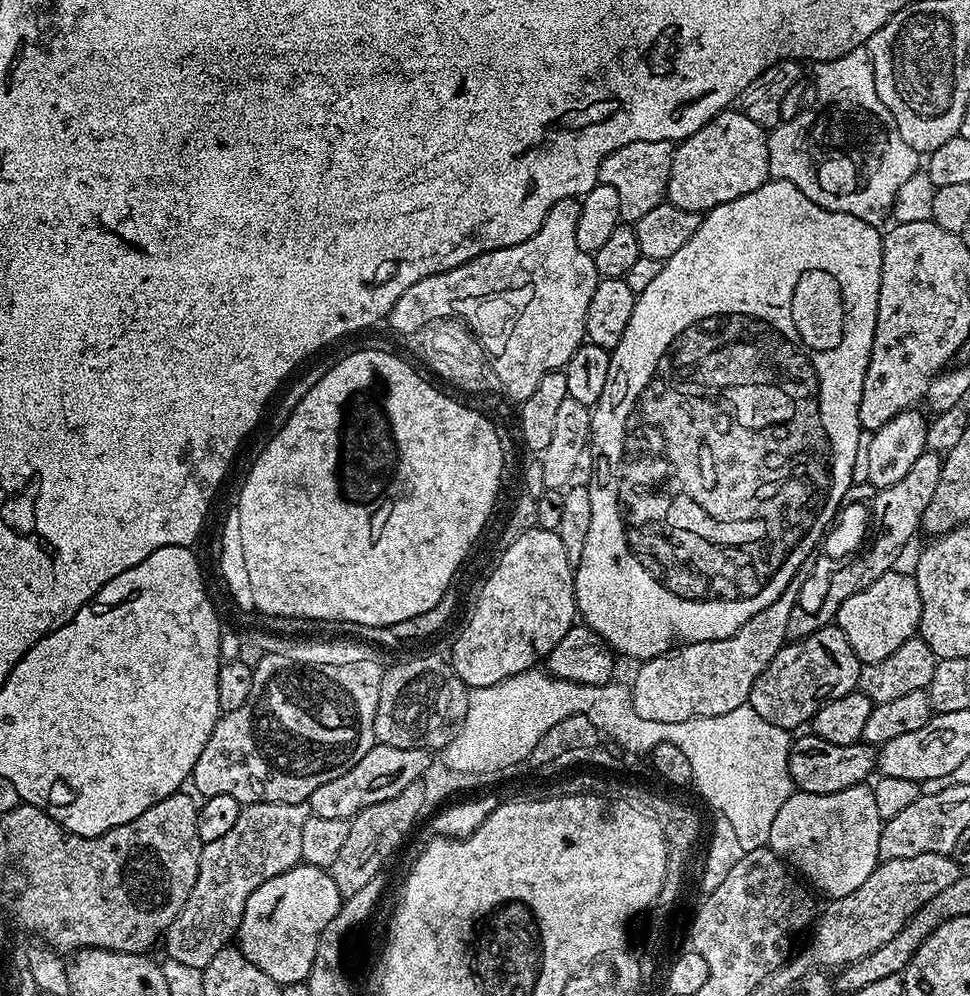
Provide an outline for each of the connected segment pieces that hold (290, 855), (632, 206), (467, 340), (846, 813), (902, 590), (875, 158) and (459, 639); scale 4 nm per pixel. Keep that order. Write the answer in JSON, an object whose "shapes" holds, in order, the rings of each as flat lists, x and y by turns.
{"shapes":[[[307,803,303,804,250,804,241,807,238,822,218,842,210,842,200,849,200,869,194,882,194,890,190,898,182,906,178,918,168,927,162,940,167,959,183,962,186,966,194,966,203,970,210,958,218,954,218,950,229,947,228,940,237,935,242,922,242,914,246,910,246,902,262,882,296,867,302,861,302,825,310,814]],[[671,140,662,142,630,142,618,150,614,150,600,164,599,183,606,186,614,186,615,192,619,195,619,205,621,206,620,219,624,222,634,222,642,218,642,214,647,214,649,210,654,210,654,206,665,203,668,194,668,178,670,176,670,162,674,144]],[[455,318,434,320,422,326,406,338,406,344,418,359,424,360,425,366,433,372,433,377,441,376,442,379,457,384,464,392,492,392,500,388,488,357,484,355,484,347,475,335]],[[867,783,834,794,796,790,782,802,782,810,774,814,767,847,777,852,801,877,809,876,825,892,825,897,835,898,858,890,880,863,877,828,872,789]],[[893,570,882,574,874,586,866,586,866,590,858,590,858,594,850,594,846,602,838,610,834,621,835,627,846,634,846,642,860,659,861,665,870,662,882,662,889,654,894,654,902,642,917,635,922,614,922,598,918,594,915,575,908,576,901,570]],[[867,47,850,50,850,54,842,54,842,58,817,63,815,68,818,102,768,132,770,173,775,179,798,186,798,190,802,190,810,202,826,210,854,214,867,224,883,225,883,220,889,219,898,189,921,167,921,153,914,151,910,142,898,134,890,110,882,98,878,98,872,54]],[[531,528,523,532,514,542,503,549,496,569,488,576,488,581,480,588,480,597,472,608,472,617,468,625,456,636,452,644,450,663,458,674,461,685,471,690,474,688,489,688,514,674,535,669,536,664,543,661,558,646,562,634,577,623,576,582,574,566,566,558,566,549,562,547,562,538,545,528]]]}

